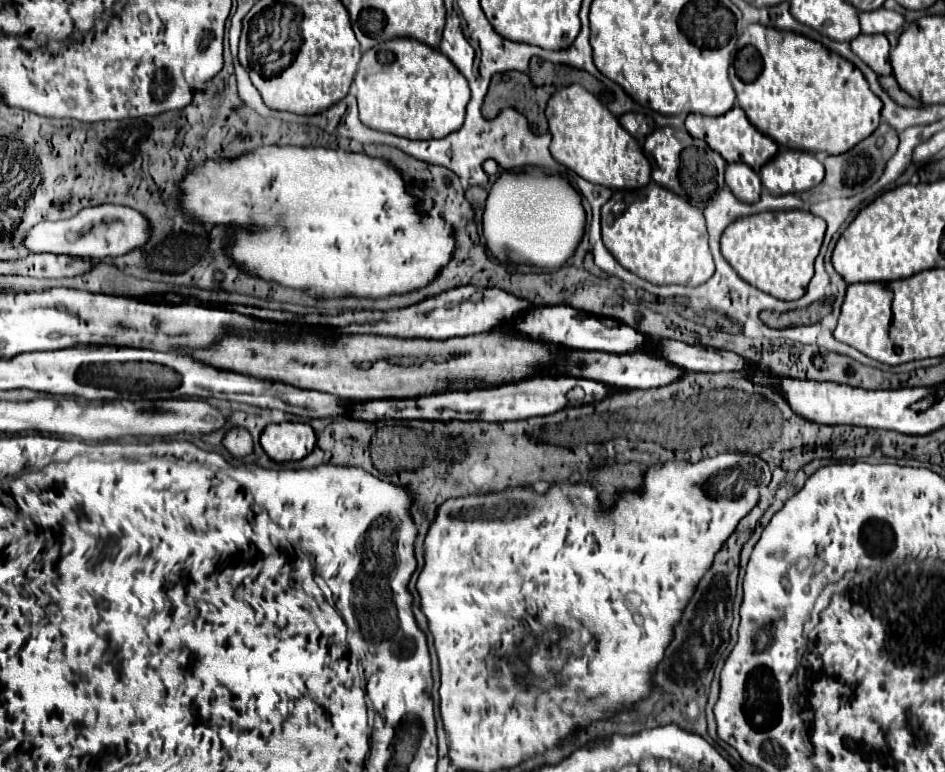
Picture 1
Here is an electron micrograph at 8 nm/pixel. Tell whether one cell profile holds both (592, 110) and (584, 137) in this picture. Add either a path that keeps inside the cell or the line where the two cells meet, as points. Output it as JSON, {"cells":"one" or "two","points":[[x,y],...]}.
{"cells":"one","points":[[590,124]]}

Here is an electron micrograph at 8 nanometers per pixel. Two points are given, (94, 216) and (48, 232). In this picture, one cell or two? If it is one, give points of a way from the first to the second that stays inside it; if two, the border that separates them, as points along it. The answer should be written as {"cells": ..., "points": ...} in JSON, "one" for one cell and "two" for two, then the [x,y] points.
{"cells":"one","points":[[71,224]]}

